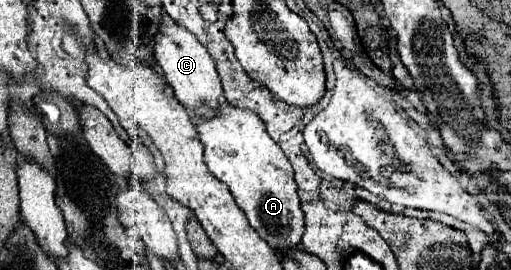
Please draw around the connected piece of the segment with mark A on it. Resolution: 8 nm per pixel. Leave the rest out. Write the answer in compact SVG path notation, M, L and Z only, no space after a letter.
M223 102L221 114L217 114L211 120L195 118L193 122L195 122L197 134L205 146L205 162L207 162L211 174L229 186L235 202L245 212L249 224L257 230L257 234L263 240L267 240L275 252L285 254L285 250L297 248L301 244L301 236L303 236L303 228L305 228L305 214L299 206L297 184L293 180L293 168L291 168L289 160L285 158L283 150L269 138L263 120L255 112L239 110L239 108L233 108L231 104Z

